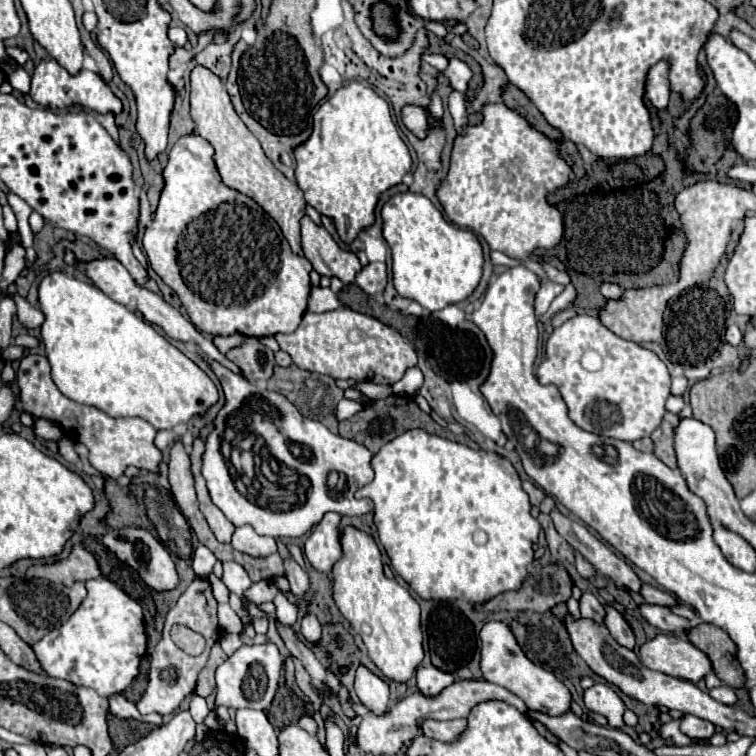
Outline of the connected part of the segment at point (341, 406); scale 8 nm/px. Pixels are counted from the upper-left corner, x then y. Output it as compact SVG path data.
M364 398L364 402L352 402L352 400L340 400L338 406L336 406L336 420L342 422L342 420L348 420L352 418L358 410L362 410L370 400Z

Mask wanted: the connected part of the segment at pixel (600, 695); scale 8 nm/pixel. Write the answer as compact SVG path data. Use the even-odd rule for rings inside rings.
M594 684L584 692L584 704L590 712L602 714L612 728L622 728L622 714L626 710L620 696L608 684Z

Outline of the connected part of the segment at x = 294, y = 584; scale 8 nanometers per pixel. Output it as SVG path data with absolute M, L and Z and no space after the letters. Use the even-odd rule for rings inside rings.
M290 558L290 560L284 560L284 568L286 568L286 578L290 582L290 590L292 594L296 594L298 598L304 598L306 592L310 590L310 580L308 580L308 574Z

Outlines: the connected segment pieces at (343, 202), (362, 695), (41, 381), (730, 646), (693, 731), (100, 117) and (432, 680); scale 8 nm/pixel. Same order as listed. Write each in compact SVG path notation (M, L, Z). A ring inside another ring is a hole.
M358 80L338 88L318 106L312 116L312 134L294 146L294 156L296 182L306 202L334 220L344 242L352 242L362 228L374 222L378 196L398 184L412 166L410 152L392 122L388 102Z
M364 664L356 668L354 692L372 714L380 716L388 710L388 700L390 700L388 684L382 678L378 678L372 670L368 670Z
M26 354L20 360L16 382L20 388L20 394L16 398L14 408L18 412L28 412L36 418L48 418L64 426L64 432L68 432L74 440L82 442L90 450L88 460L98 472L106 474L112 480L118 480L124 474L126 466L138 466L144 470L158 468L162 454L154 446L156 428L150 422L142 418L112 418L94 406L84 406L66 398L52 382L50 364L42 354Z
M702 622L702 624L694 626L694 628L690 628L686 632L686 636L696 648L706 652L706 656L712 662L714 674L724 684L734 686L734 688L744 686L744 672L742 672L742 668L738 670L738 660L734 656L736 646L734 646L734 642L730 640L730 636L724 630Z
M684 716L684 720L680 722L680 730L690 736L690 738L696 738L696 740L710 740L716 732L714 724L702 720L702 718L696 718L696 716Z
M108 112L108 114L94 114L94 118L104 124L104 128L114 136L114 140L118 140L118 128L116 128L116 122L114 122L112 112Z
M420 666L416 670L416 680L418 680L418 690L426 696L438 694L442 688L450 686L454 682L454 674L442 672L436 666Z

